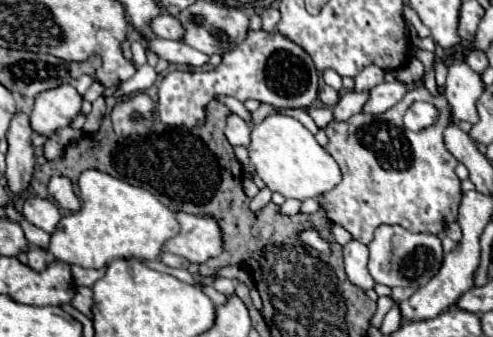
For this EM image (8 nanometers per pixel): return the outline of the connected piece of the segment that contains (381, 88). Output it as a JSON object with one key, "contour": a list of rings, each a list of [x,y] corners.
{"contour":[[[398,80],[378,84],[376,88],[370,90],[368,104],[364,104],[362,114],[382,114],[382,112],[386,112],[386,110],[392,108],[410,88],[412,88],[412,86],[402,84],[402,82],[398,82]]]}

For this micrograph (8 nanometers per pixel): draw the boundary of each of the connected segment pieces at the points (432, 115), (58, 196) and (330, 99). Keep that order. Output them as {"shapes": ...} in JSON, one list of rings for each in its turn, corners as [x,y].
{"shapes":[[[[414,102],[408,112],[404,114],[404,126],[408,130],[424,130],[432,126],[438,117],[438,110],[432,104],[426,102]]],[[[50,180],[48,182],[48,192],[50,196],[66,210],[76,212],[80,208],[80,200],[74,194],[74,186],[70,180]]],[[[324,86],[324,88],[318,92],[318,98],[320,98],[320,102],[322,102],[324,106],[334,106],[334,104],[338,102],[338,92],[332,90],[332,88],[328,88],[328,86]]]]}

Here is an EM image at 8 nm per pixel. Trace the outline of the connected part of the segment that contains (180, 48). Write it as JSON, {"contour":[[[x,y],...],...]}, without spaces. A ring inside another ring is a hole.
{"contour":[[[150,38],[146,44],[164,60],[172,64],[188,64],[188,66],[204,66],[208,56],[190,48],[182,40],[164,40],[164,38]]]}

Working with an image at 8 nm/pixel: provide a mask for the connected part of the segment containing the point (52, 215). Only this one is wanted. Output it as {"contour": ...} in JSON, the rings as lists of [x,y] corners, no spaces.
{"contour":[[[32,196],[24,200],[24,208],[22,208],[22,216],[34,224],[36,228],[52,234],[56,230],[56,224],[60,222],[60,212],[56,208],[54,202],[50,202],[48,198],[40,198],[40,196]]]}

